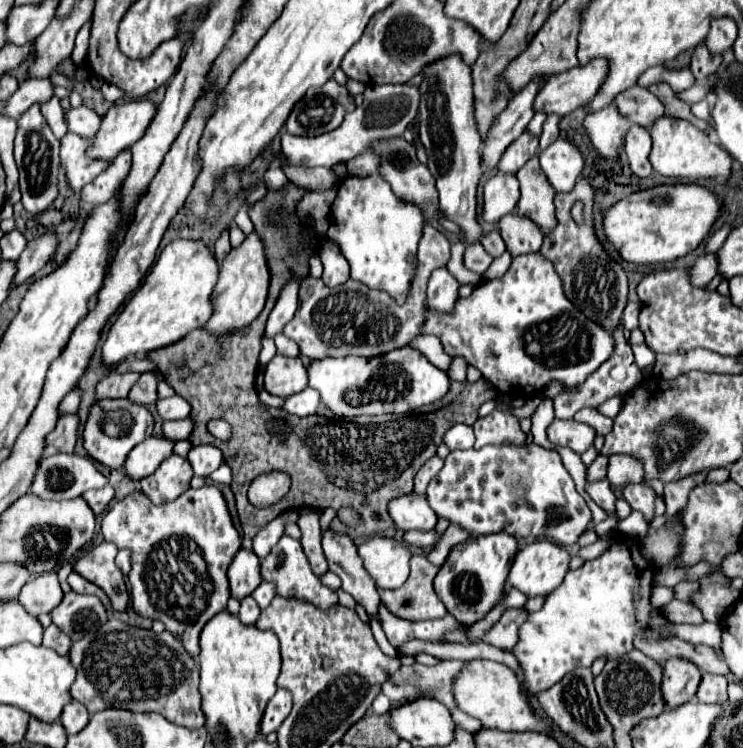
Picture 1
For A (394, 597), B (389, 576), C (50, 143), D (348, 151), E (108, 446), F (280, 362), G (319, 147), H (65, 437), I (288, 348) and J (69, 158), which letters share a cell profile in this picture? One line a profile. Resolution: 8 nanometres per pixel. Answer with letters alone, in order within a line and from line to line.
A
B
C
D G
E
F
H
I
J

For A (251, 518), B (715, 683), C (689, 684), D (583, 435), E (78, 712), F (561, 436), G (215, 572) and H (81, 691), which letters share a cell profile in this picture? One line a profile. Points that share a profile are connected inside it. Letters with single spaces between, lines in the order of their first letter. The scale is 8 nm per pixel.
A
B
C
D F
E
G
H

